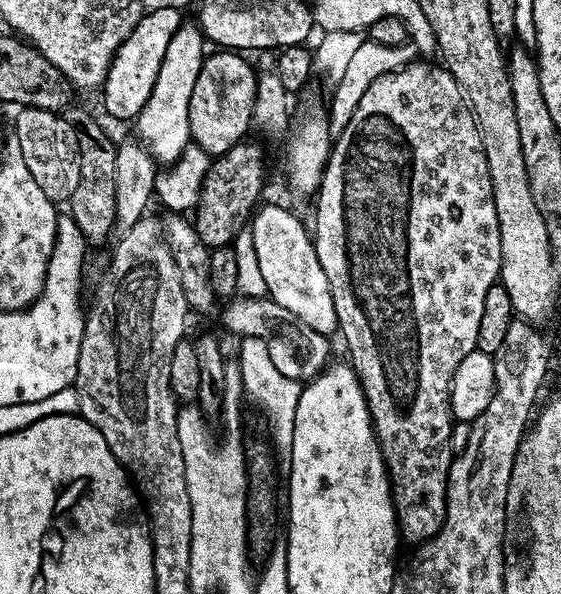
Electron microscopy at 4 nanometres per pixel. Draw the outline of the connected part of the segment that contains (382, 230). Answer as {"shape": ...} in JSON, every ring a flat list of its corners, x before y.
{"shape":[[412,61,406,67,400,67,398,71,390,71,381,77,377,77,377,81,373,81,373,85,369,85,369,89,365,89,365,93,357,101,353,113,346,116,344,123,347,124,344,125,343,132,340,135,338,132,337,138,334,140,331,156,327,158,327,167,323,171,323,180,319,183,317,192,319,204,315,207,313,242,317,257,321,261,321,269,325,269,325,277,329,279,329,293,333,293,333,305,337,309,337,321,339,322,338,330,340,332,343,331,343,339,347,342,347,351,351,354,349,362,351,368,355,371,355,375,359,378,359,384,363,386,363,396,367,399,367,408,371,414,371,426,375,428,375,440,378,441,379,448,383,454,383,461,387,464,387,478,391,481,391,499,395,503,395,517,399,524,399,534,406,542,408,539,412,545,418,545,432,539,439,532,441,525,445,521,447,474,451,468,451,460,453,458,453,450,451,451,451,423,453,424,453,416,451,414,451,378,457,369,457,365,461,365,461,361,465,361,468,353,476,350,477,325,481,325,481,308,485,305,485,293,489,293,491,286,499,279,499,270,501,269,501,229,497,225,497,209,493,201,493,185,489,177,489,165,485,157,485,149,481,145,479,130,475,124,475,119,471,115,471,109,467,106,467,100,463,98,463,90,460,89,457,81,442,66,426,67,423,63]]}

